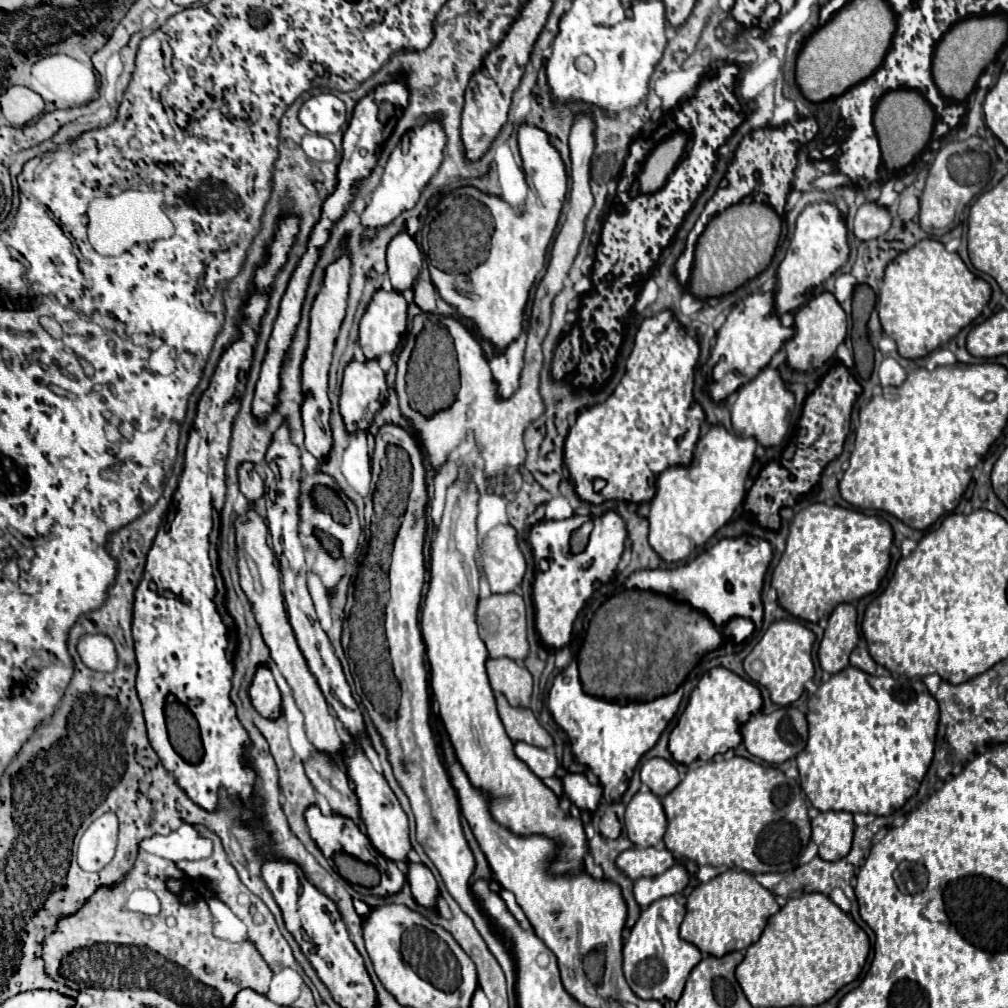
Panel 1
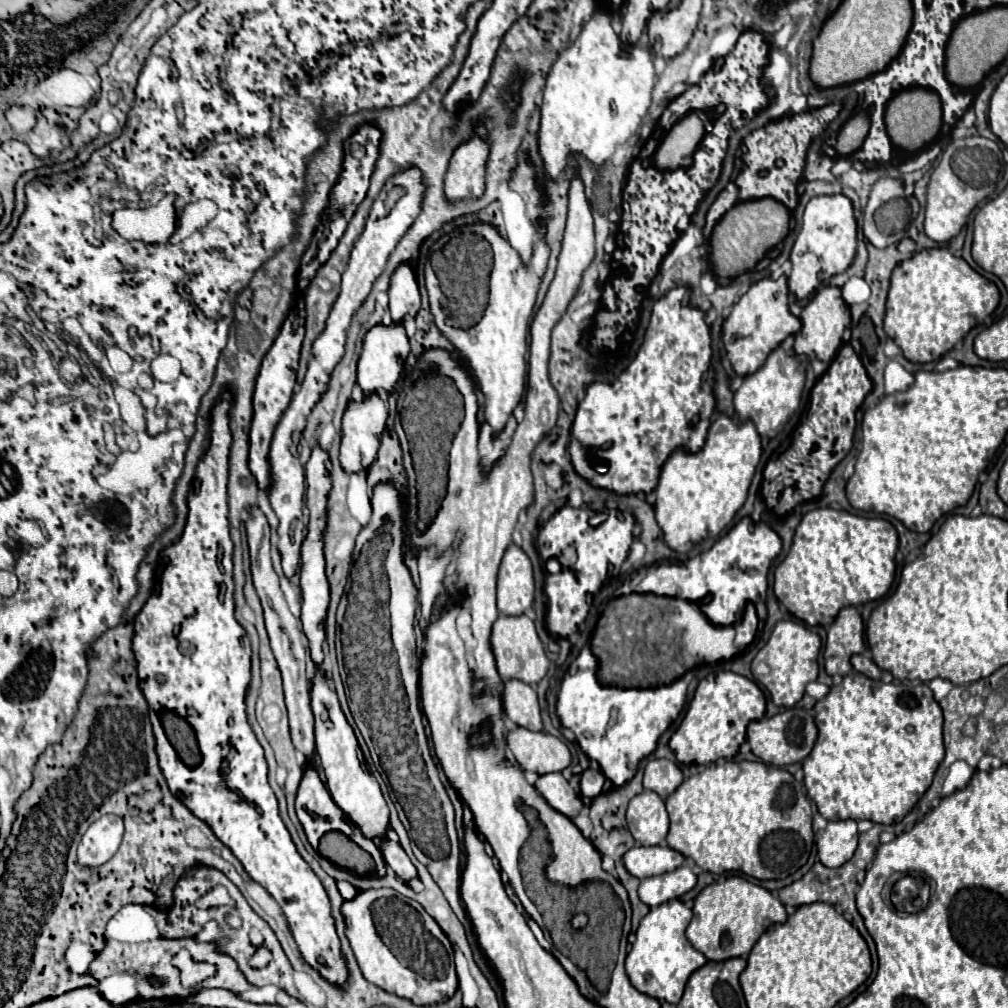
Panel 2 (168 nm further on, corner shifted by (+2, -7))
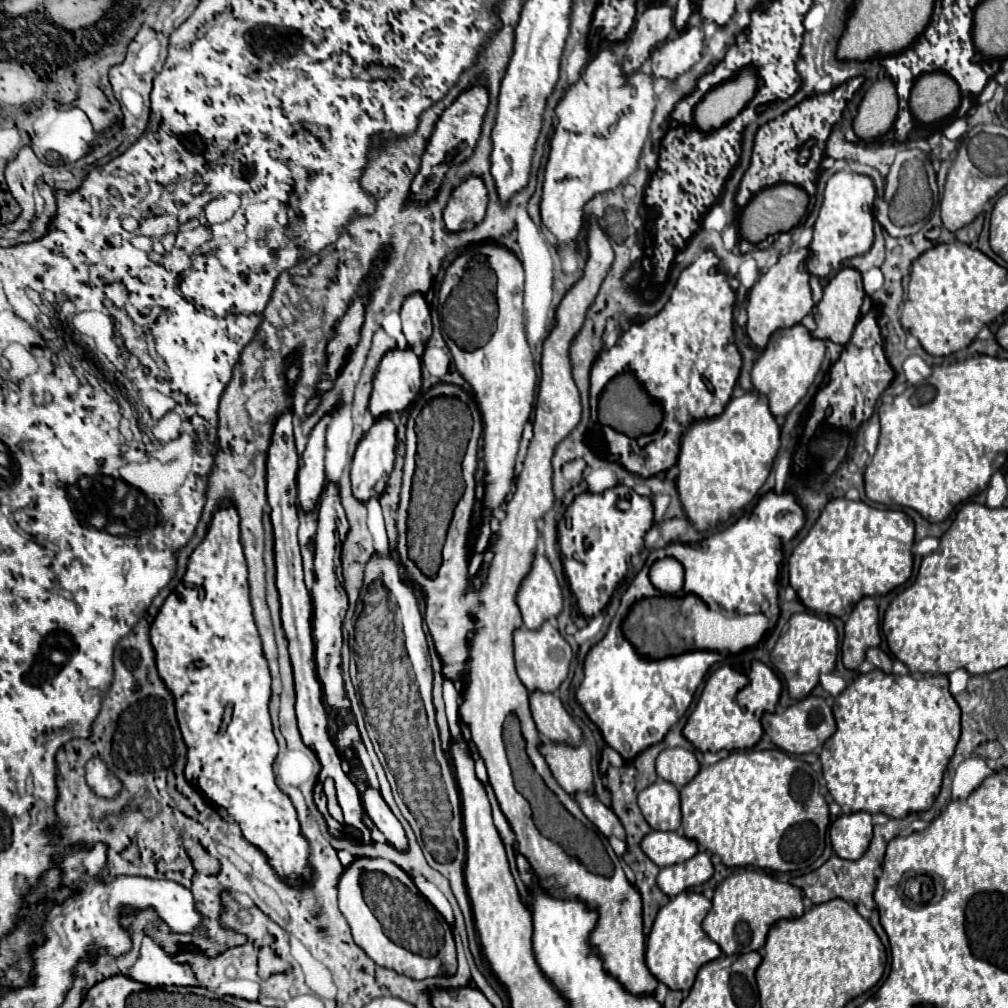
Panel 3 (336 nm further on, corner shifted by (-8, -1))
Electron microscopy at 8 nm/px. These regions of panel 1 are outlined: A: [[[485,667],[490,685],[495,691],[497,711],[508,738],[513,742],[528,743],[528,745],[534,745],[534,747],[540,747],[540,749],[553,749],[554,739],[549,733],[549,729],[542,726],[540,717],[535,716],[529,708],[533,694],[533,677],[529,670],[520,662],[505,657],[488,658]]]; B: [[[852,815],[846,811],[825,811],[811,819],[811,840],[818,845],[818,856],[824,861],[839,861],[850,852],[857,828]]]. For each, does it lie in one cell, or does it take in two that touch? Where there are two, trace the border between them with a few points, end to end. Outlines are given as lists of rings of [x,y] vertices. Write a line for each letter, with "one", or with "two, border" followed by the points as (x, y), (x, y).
A: two, border (495, 694), (500, 693), (513, 706), (528, 708)
B: one

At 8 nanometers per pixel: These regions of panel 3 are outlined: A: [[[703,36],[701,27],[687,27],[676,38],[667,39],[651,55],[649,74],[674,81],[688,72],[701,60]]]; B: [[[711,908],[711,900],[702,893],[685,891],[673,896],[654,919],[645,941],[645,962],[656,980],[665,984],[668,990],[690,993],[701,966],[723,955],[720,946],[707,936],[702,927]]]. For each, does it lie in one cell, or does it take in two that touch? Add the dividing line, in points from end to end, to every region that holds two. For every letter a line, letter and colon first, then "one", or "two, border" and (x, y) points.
A: one
B: one

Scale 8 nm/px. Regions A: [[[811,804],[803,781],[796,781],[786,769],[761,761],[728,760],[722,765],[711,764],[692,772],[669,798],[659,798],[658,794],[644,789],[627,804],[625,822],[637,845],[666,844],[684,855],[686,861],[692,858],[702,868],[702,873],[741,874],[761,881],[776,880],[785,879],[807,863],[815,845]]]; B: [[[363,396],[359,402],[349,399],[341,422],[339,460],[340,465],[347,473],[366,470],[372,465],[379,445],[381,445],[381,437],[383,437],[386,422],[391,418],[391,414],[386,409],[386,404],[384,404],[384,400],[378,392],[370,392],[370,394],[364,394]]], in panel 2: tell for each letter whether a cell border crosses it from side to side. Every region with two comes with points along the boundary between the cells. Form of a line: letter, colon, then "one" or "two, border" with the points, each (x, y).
A: two, border (665, 799), (664, 806), (668, 817), (665, 843)
B: one

